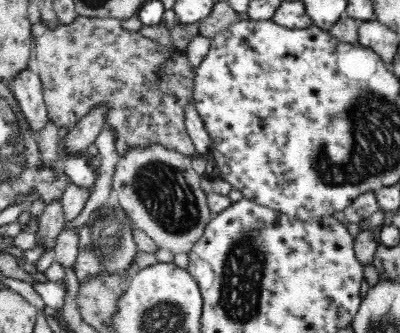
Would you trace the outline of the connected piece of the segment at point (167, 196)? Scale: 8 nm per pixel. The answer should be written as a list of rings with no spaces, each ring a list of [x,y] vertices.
[[[160,143],[146,148],[136,145],[119,158],[112,182],[113,199],[127,214],[132,228],[143,230],[156,246],[174,254],[188,253],[214,216],[207,204],[207,194],[200,187],[201,176],[192,168],[191,159]]]

